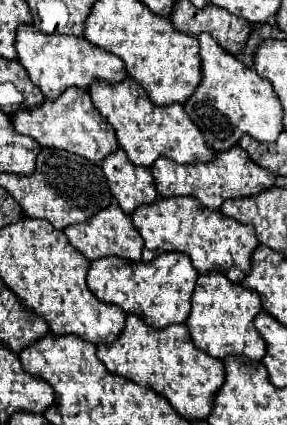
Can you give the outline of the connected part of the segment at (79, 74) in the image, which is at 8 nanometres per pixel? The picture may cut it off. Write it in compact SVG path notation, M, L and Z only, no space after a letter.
M20 25L16 33L16 51L18 61L26 69L30 81L40 87L46 99L60 97L68 87L88 89L94 81L106 81L106 83L120 83L126 79L126 67L124 61L112 53L106 53L86 39L70 37L70 35L44 35L36 31L34 25Z

